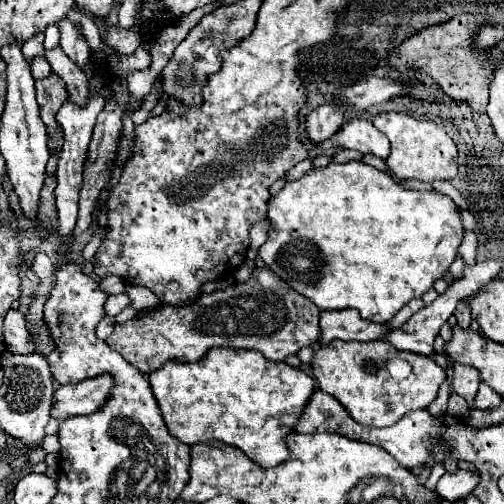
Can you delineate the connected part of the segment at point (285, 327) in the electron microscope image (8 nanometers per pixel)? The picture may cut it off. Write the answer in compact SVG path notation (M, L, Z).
M262 266L256 268L246 282L236 282L224 290L202 294L192 306L176 308L160 304L154 310L138 312L136 318L124 324L114 324L114 332L106 342L146 376L160 370L168 360L196 362L214 346L258 350L268 360L278 362L320 340L318 320L320 310L314 302L296 294L282 278L276 278L268 266Z

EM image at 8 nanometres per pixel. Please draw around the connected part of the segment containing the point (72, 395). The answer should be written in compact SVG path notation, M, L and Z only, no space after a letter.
M108 374L74 386L60 386L54 392L50 416L56 420L66 420L78 414L92 414L106 402L112 386L114 384Z

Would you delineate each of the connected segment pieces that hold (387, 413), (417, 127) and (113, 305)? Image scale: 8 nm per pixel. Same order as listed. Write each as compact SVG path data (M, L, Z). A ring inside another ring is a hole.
M334 340L326 346L314 348L312 376L316 386L334 396L358 424L384 428L398 422L410 410L428 408L428 404L436 398L440 384L446 380L446 370L440 368L432 356L400 352L390 342ZM390 358L406 360L412 366L412 374L406 380L394 380L386 368Z
M380 112L372 118L376 128L390 140L390 156L386 158L388 168L398 180L420 180L432 184L436 180L452 180L458 172L458 150L444 128L430 120L418 120L404 112Z
M118 294L118 296L110 296L106 302L106 316L116 316L124 306L128 306L130 298L126 294Z

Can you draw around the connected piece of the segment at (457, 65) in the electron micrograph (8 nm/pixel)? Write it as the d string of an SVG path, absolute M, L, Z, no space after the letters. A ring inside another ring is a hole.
M460 14L446 24L424 28L422 32L406 40L400 48L396 48L390 54L390 62L402 72L406 72L408 68L412 68L412 72L428 72L446 94L456 100L466 100L474 108L474 112L486 112L488 86L494 78L496 68L488 68L488 58L476 56L476 52L472 50L472 36L480 30L484 20L486 16L482 14Z

